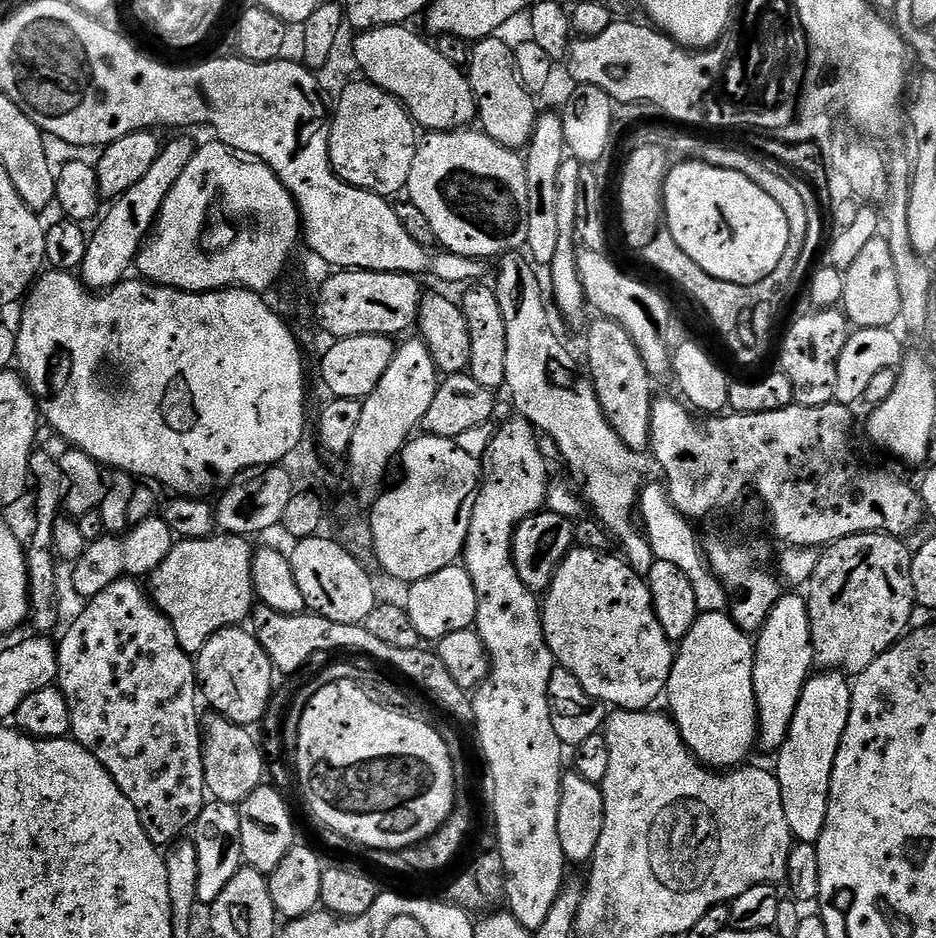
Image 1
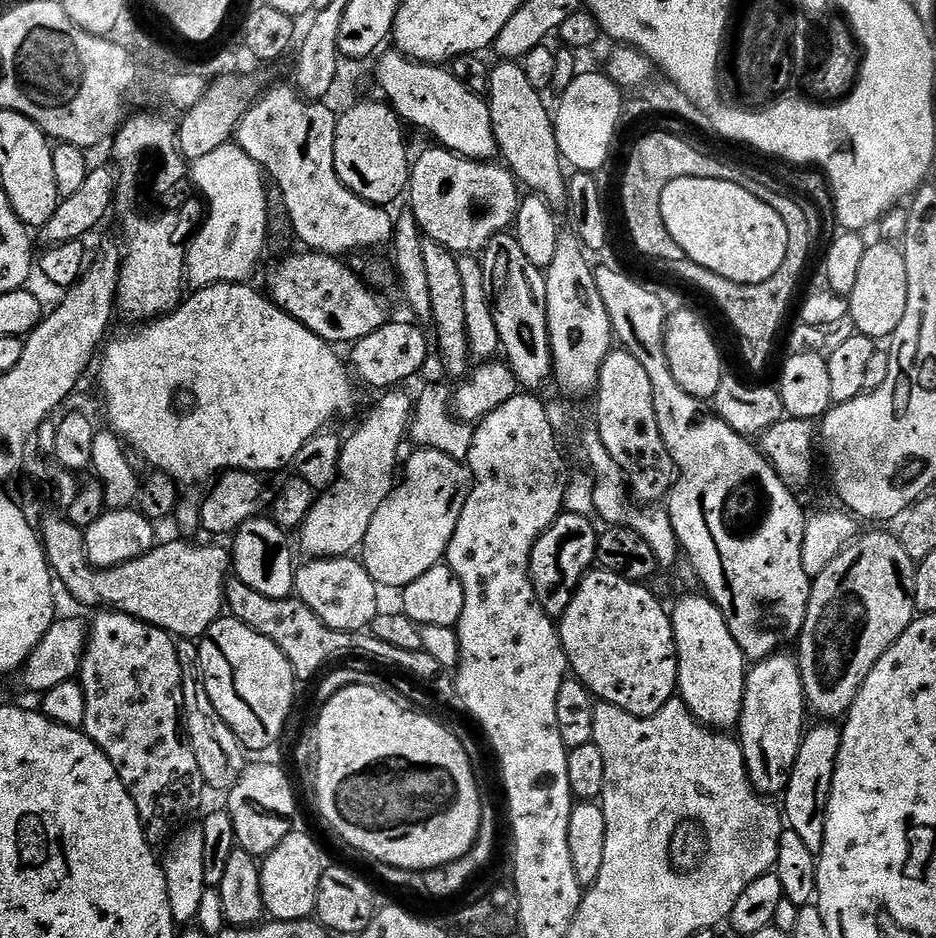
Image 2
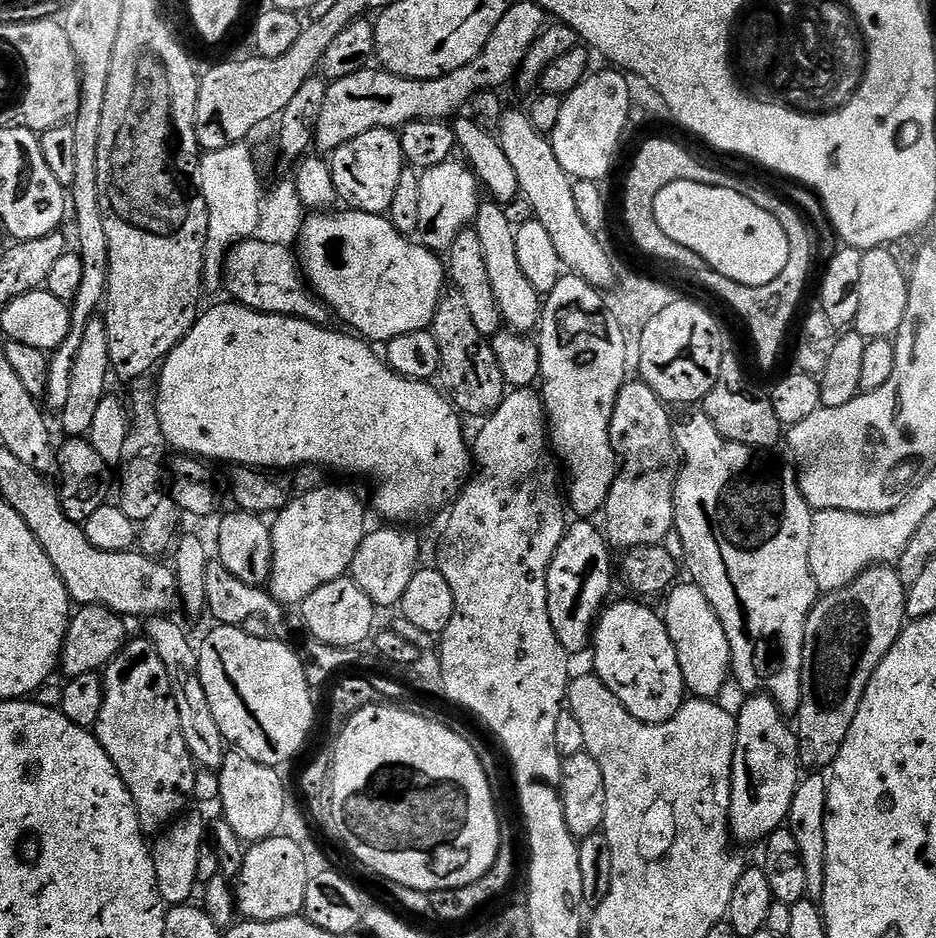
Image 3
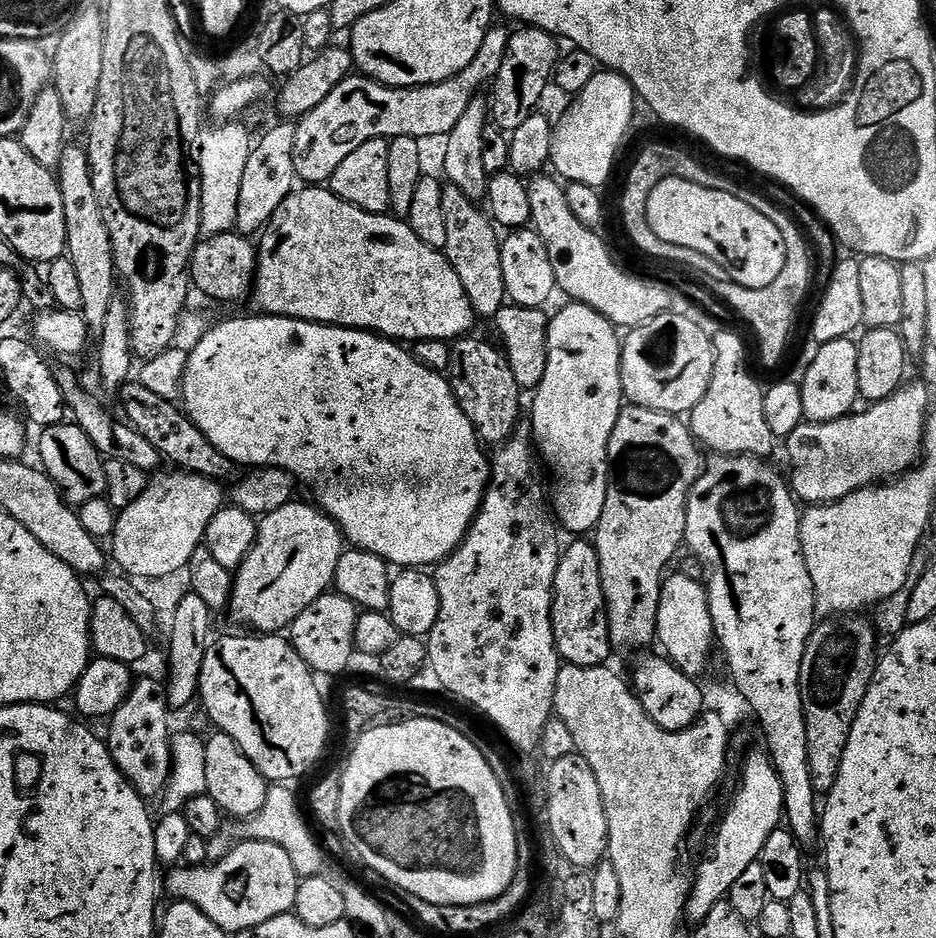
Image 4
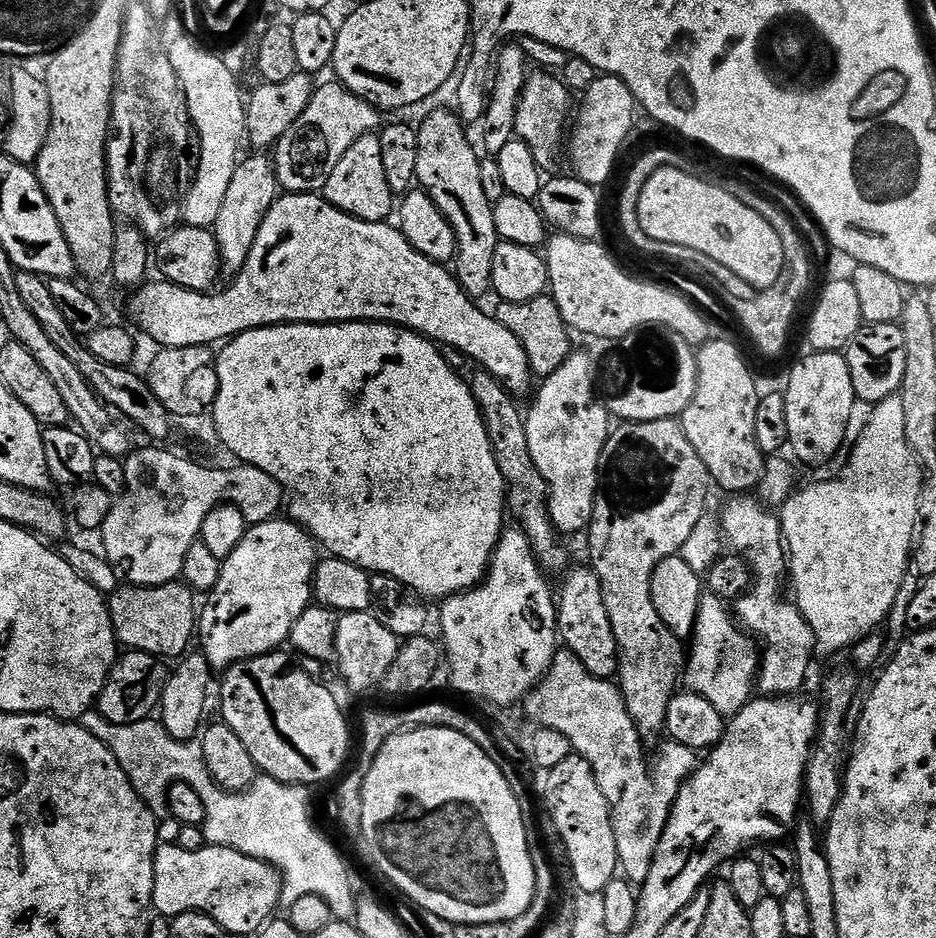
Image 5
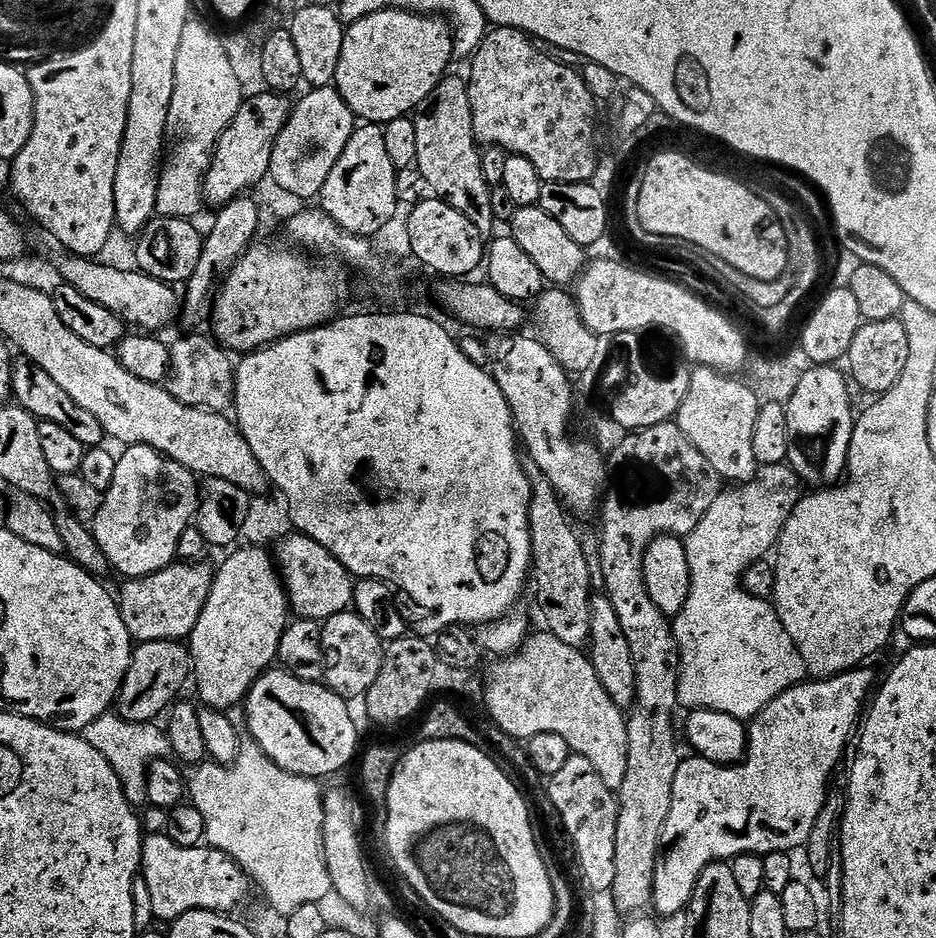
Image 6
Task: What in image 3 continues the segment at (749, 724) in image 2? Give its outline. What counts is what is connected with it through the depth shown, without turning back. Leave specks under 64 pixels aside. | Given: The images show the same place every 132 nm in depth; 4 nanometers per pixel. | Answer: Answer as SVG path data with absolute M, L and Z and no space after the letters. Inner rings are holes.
M752 694L741 706L736 716L736 745L734 746L734 762L732 763L732 797L730 798L730 814L728 823L733 837L740 840L763 841L773 831L785 827L790 814L790 802L794 802L794 794L802 779L800 762L800 742L797 733L787 724L785 713L767 694Z

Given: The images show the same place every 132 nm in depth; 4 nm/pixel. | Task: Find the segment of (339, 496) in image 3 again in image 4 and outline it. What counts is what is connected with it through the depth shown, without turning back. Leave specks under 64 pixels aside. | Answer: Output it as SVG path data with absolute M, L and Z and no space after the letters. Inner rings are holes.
M293 502L282 506L278 510L267 513L259 521L256 530L256 541L250 550L250 554L240 563L240 567L235 569L234 579L232 582L232 601L228 603L227 615L232 615L232 620L236 624L249 624L251 631L256 634L280 634L285 631L291 624L296 621L298 614L302 614L302 610L306 610L306 606L310 606L310 602L314 602L314 598L318 598L322 593L329 591L333 587L336 579L336 571L338 570L338 562L342 558L342 554L346 551L346 541L343 532L340 531L336 521L328 515L327 512L321 510L315 503L300 504L301 502Z

